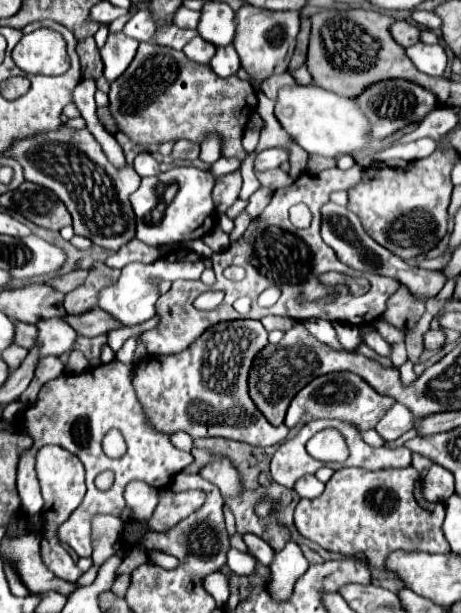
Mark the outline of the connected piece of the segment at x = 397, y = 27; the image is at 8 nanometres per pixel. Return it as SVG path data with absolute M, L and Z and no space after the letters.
M393 22L393 28L389 28L389 30L391 30L395 42L403 48L419 42L419 28L409 22Z

